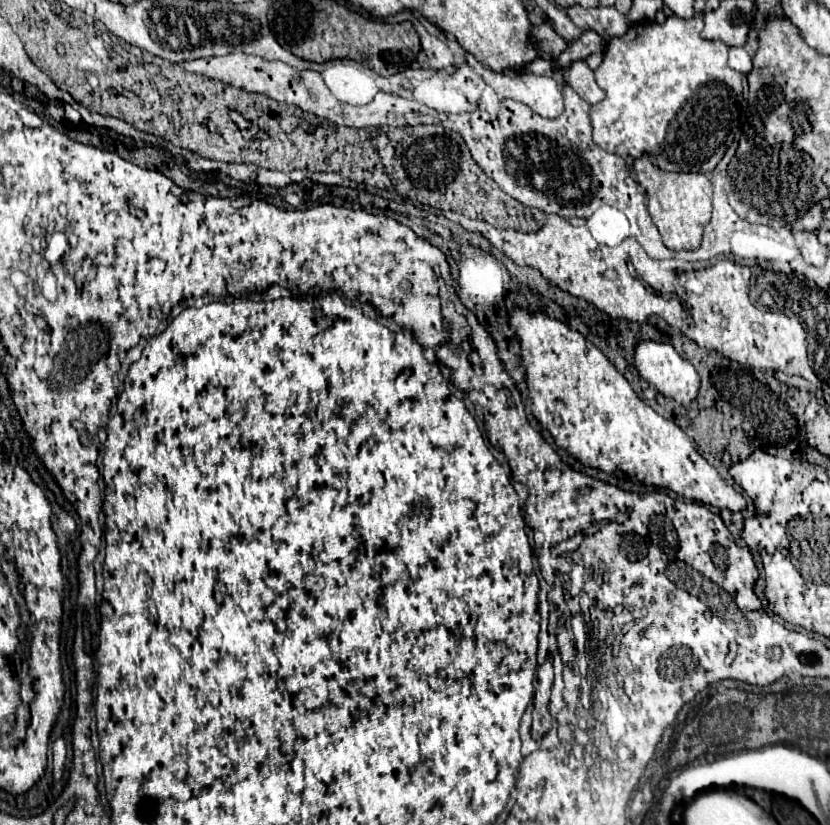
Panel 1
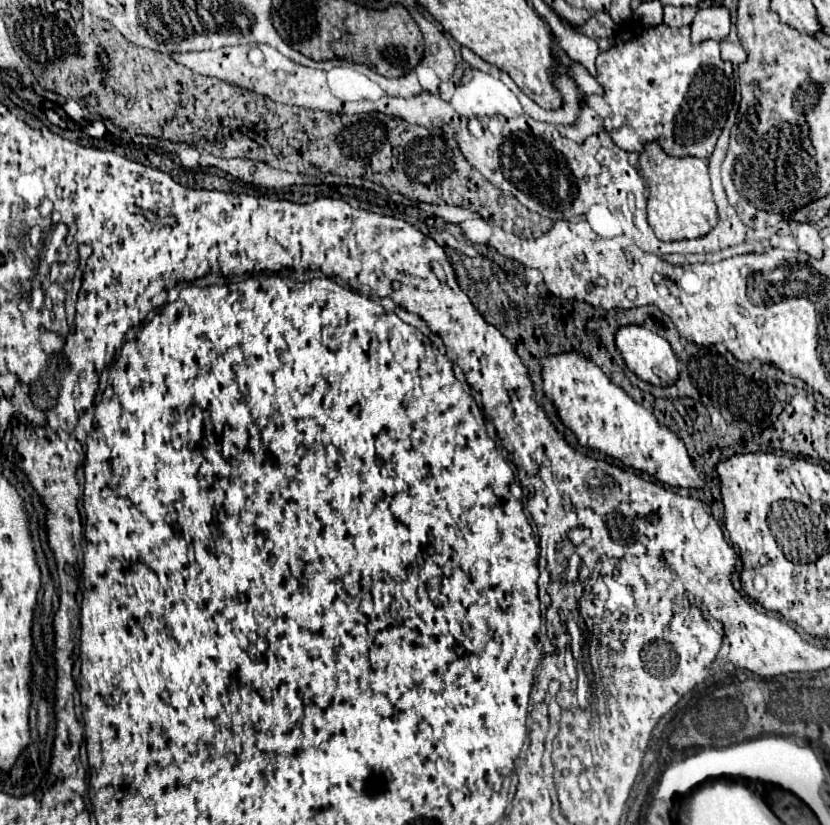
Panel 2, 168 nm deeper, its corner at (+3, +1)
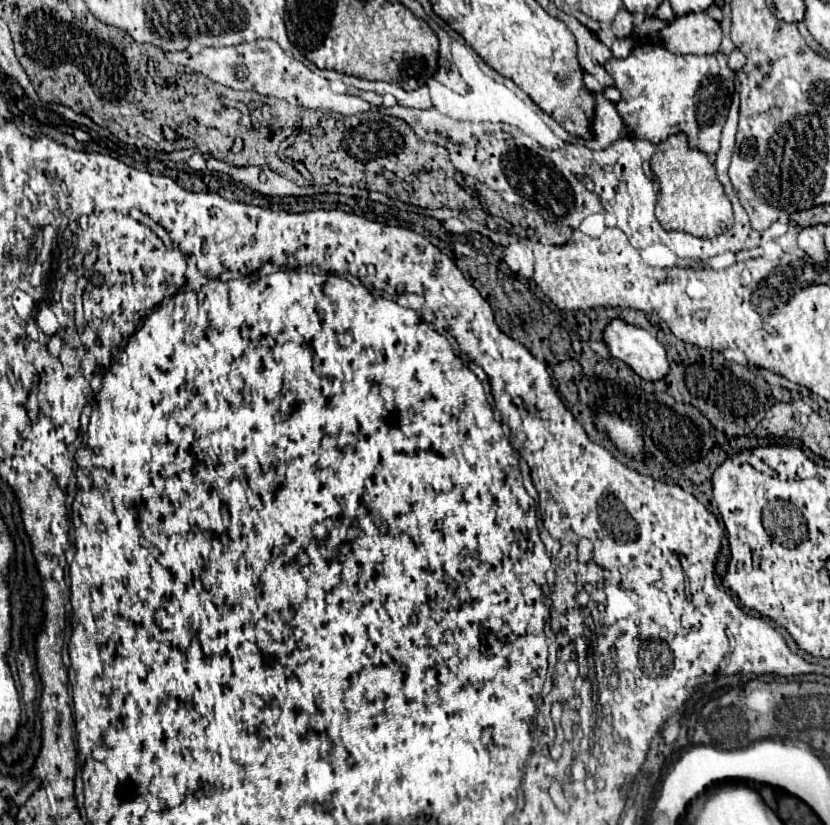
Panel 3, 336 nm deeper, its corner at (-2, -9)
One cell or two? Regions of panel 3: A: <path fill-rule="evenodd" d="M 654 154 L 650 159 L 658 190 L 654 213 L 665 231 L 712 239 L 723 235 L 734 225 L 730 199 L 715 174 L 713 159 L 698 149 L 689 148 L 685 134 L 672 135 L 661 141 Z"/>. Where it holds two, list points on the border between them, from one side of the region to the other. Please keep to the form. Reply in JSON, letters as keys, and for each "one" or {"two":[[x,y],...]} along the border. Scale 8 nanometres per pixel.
{"A":"one"}

